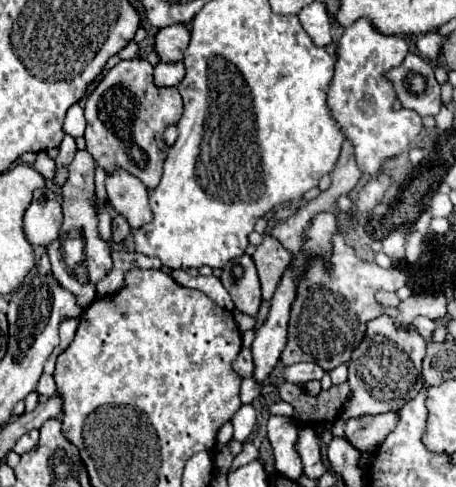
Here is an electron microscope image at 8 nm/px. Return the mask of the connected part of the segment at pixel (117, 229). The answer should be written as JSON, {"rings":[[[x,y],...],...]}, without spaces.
{"rings":[[[116,215],[116,217],[112,219],[112,241],[114,241],[114,243],[122,243],[128,233],[130,233],[130,225],[126,223],[124,217]]]}

